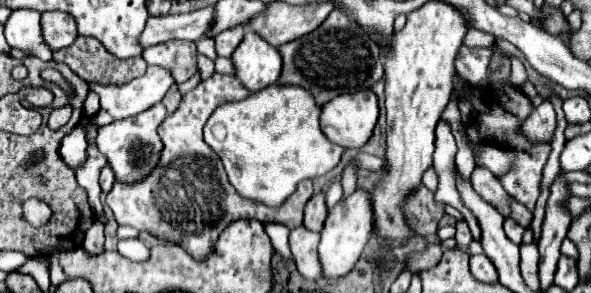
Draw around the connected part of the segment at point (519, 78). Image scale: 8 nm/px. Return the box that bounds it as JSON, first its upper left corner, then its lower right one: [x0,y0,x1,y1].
[510,57,527,86]

